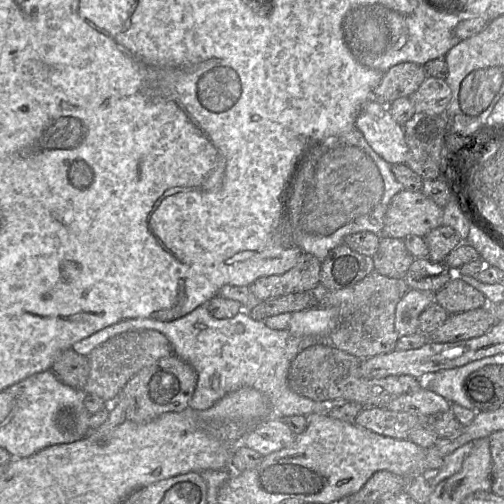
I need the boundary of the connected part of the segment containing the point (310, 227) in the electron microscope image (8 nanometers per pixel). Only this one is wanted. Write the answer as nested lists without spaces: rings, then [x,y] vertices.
[[[356,127],[341,136],[328,138],[303,155],[291,193],[285,197],[293,241],[303,253],[314,255],[322,263],[332,249],[343,243],[347,235],[357,232],[381,234],[389,203],[402,189],[391,165],[371,148]]]

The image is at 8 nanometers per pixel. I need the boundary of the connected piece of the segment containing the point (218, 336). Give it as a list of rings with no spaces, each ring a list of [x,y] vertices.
[[[203,305],[181,318],[170,321],[152,318],[125,319],[76,342],[71,349],[87,357],[94,348],[115,335],[137,329],[152,329],[164,334],[170,341],[174,353],[194,368],[197,373],[197,385],[189,406],[193,410],[207,410],[227,394],[243,387],[254,388],[268,399],[271,405],[270,418],[329,413],[331,410],[331,404],[327,401],[314,401],[291,392],[288,389],[287,378],[290,363],[298,352],[316,343],[326,343],[326,339],[295,338],[288,329],[272,329],[246,311],[232,318],[219,319]]]

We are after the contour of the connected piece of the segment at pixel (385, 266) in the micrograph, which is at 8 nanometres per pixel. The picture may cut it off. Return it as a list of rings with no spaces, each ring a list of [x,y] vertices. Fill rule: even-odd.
[[[381,235],[378,250],[372,259],[379,274],[404,279],[415,258],[407,250],[403,239]]]

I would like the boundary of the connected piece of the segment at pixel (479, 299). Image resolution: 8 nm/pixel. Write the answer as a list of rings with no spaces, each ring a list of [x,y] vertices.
[[[456,275],[434,295],[437,303],[449,314],[461,313],[488,305],[483,293]]]

